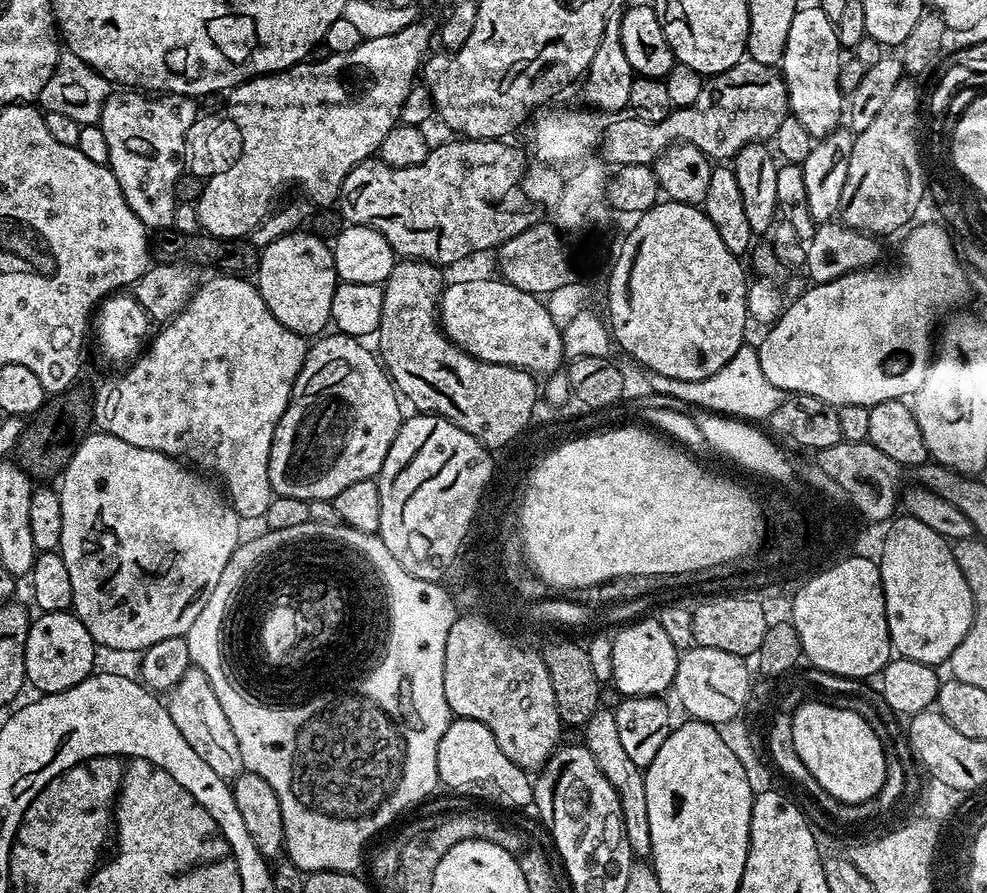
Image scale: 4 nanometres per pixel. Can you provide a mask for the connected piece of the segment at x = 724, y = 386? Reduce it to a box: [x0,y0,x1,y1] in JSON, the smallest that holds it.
[650,343,788,422]

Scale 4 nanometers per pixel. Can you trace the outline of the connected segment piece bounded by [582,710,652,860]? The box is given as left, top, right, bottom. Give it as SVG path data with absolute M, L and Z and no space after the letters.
M598 710L590 717L588 723L583 725L582 743L594 756L594 762L598 762L602 774L606 774L610 786L614 786L615 792L619 794L623 812L623 826L633 857L638 860L646 860L652 855L652 847L650 846L650 824L646 811L644 774L642 769L634 766L634 762L630 762L630 757L626 755L626 749L622 747L622 741L618 738L618 722L615 711L604 711Z

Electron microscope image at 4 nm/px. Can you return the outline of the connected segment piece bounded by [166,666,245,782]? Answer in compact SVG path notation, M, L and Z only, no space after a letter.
M189 666L186 674L178 678L172 691L167 693L166 707L170 718L174 718L174 726L182 733L182 738L190 742L194 754L229 782L245 771L242 762L242 750L238 750L238 738L234 738L234 730L230 730L230 722L226 722L226 714L222 714L222 706L218 703L218 694L214 694L214 686L210 686L210 678L202 674L202 670Z

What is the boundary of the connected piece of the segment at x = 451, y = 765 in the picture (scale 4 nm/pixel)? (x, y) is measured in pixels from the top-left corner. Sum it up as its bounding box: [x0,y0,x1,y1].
[438,719,533,808]

